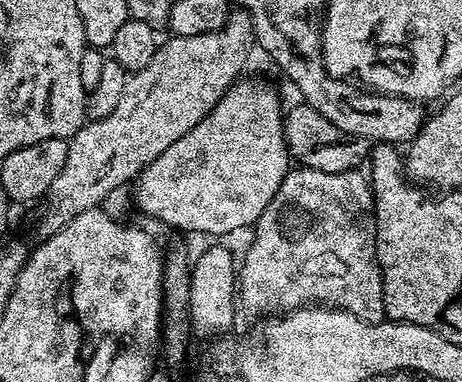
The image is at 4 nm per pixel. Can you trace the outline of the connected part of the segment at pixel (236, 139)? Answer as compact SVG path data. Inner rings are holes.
M240 78L232 84L231 88L221 98L221 102L217 102L217 106L205 118L201 118L201 122L197 122L197 126L193 126L193 130L189 130L189 134L185 134L185 138L177 138L177 142L173 142L173 146L169 146L169 150L165 150L165 154L161 154L161 158L157 158L141 175L139 175L135 188L135 200L139 203L139 208L143 212L148 212L155 220L160 220L163 224L168 224L171 228L180 228L183 232L204 232L207 236L215 236L211 238L227 238L230 232L239 232L242 228L250 229L261 218L261 214L265 210L265 206L269 206L269 202L273 202L273 194L277 194L277 190L281 186L281 182L287 176L289 169L292 167L293 161L287 150L287 143L283 140L283 121L285 119L284 105L279 105L279 96L266 84L263 80L247 80L248 78Z

